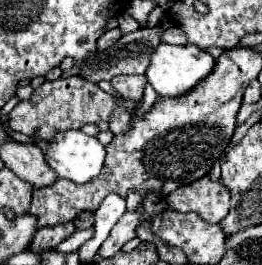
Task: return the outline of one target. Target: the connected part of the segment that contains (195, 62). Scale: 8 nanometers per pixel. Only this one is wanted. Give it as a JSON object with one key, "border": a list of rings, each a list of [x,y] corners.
{"border":[[[159,45],[151,53],[151,63],[145,71],[151,87],[157,91],[159,97],[181,97],[189,93],[201,79],[205,79],[215,67],[215,59],[199,49],[197,45]]]}

